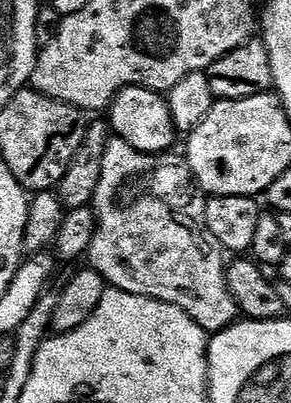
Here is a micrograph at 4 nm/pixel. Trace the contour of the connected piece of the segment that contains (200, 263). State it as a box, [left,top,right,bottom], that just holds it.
[88,137,239,332]

